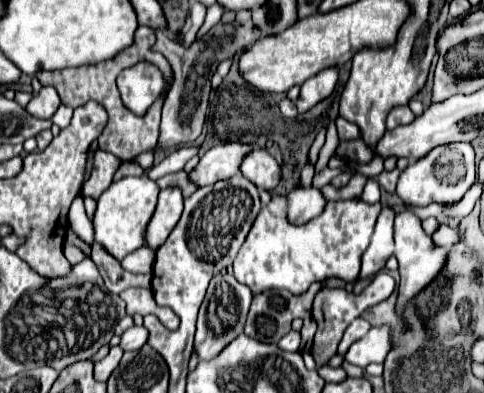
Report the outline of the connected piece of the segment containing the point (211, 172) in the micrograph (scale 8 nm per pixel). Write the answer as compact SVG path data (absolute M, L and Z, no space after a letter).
M226 142L210 148L202 158L196 170L190 174L190 178L198 186L208 186L218 180L232 178L240 174L242 160L254 150L254 144L242 144L242 142Z

